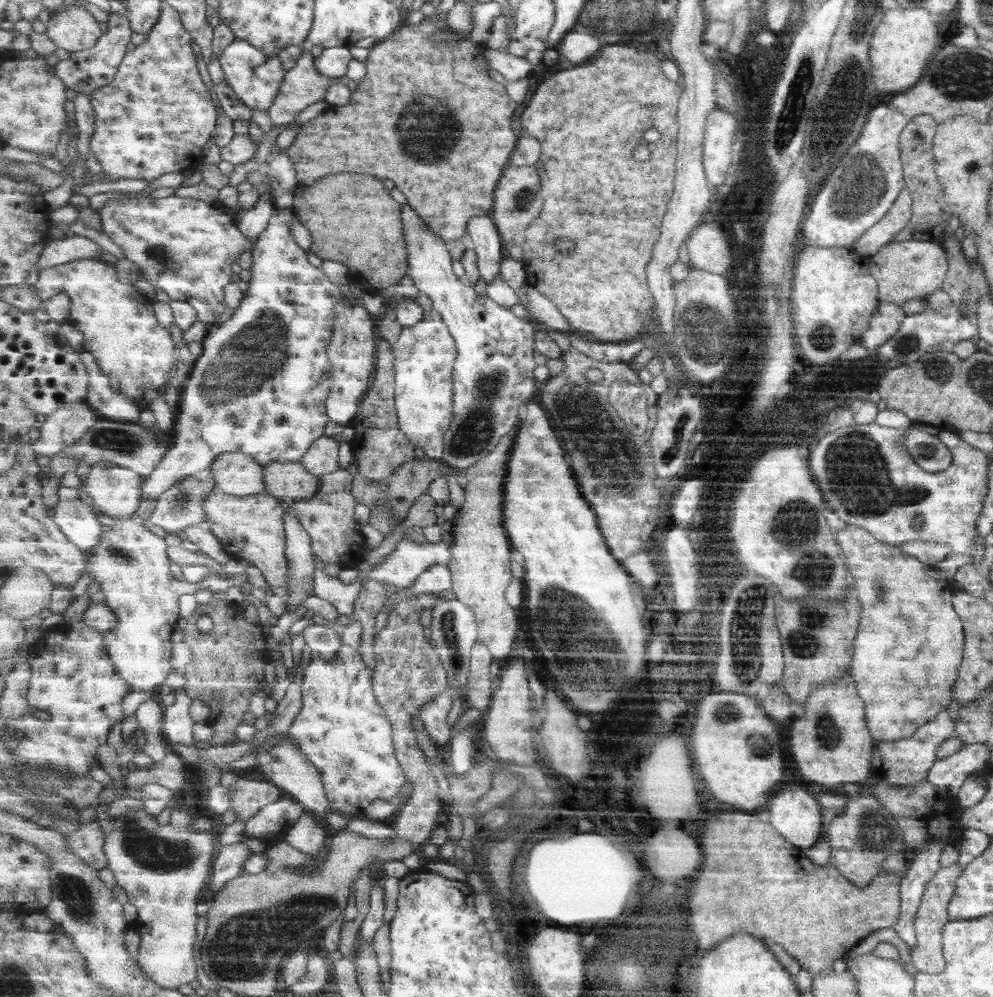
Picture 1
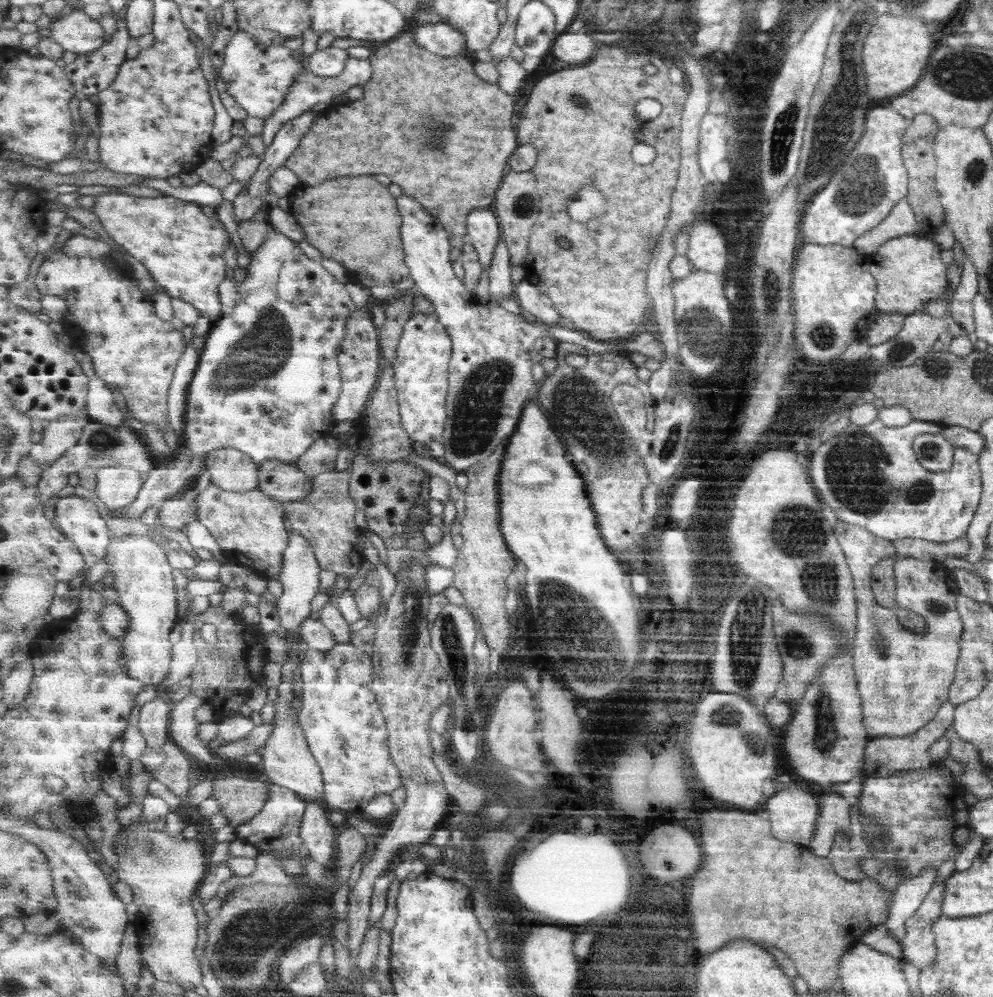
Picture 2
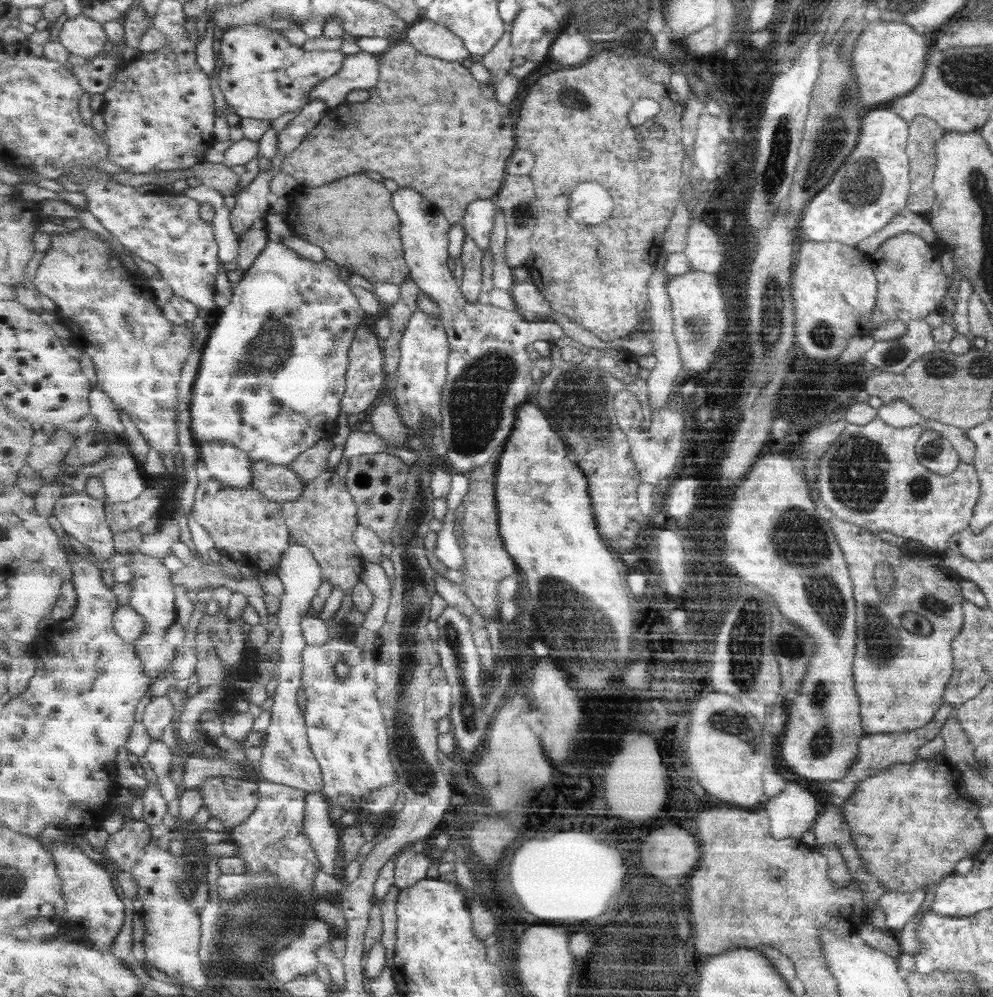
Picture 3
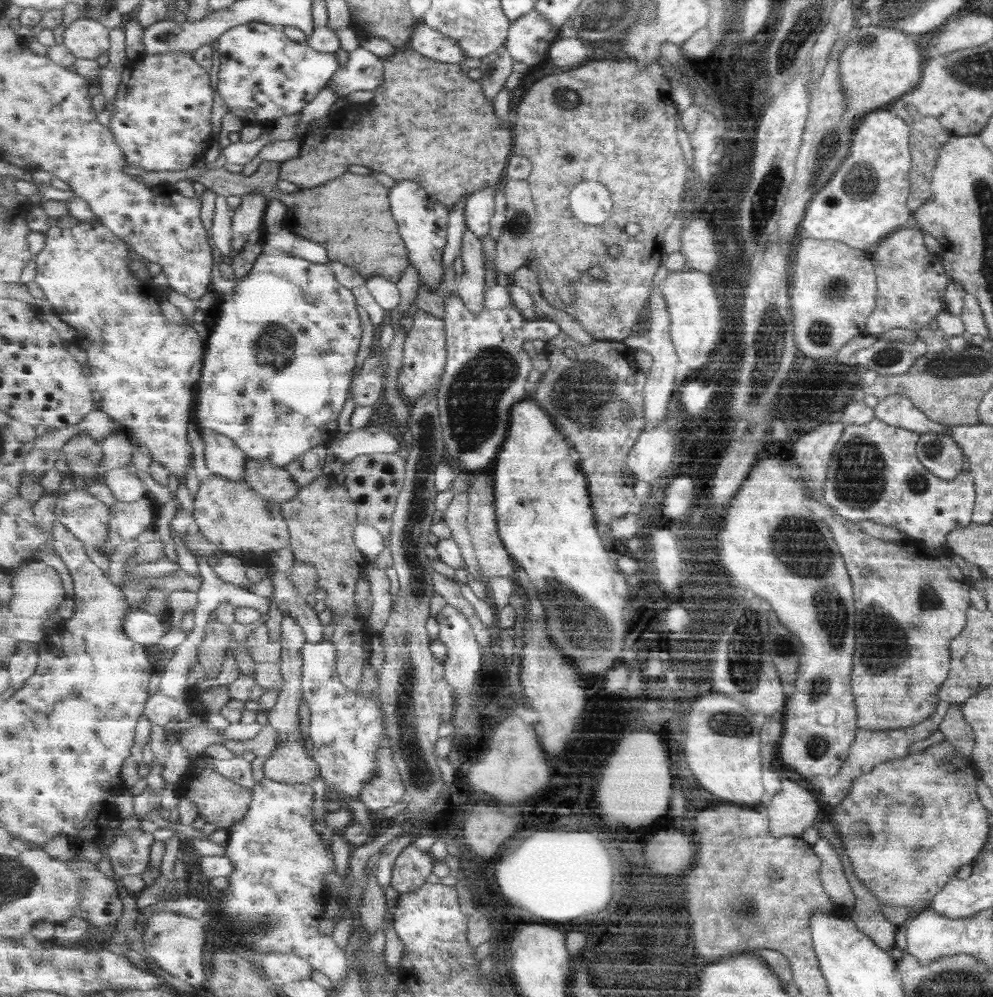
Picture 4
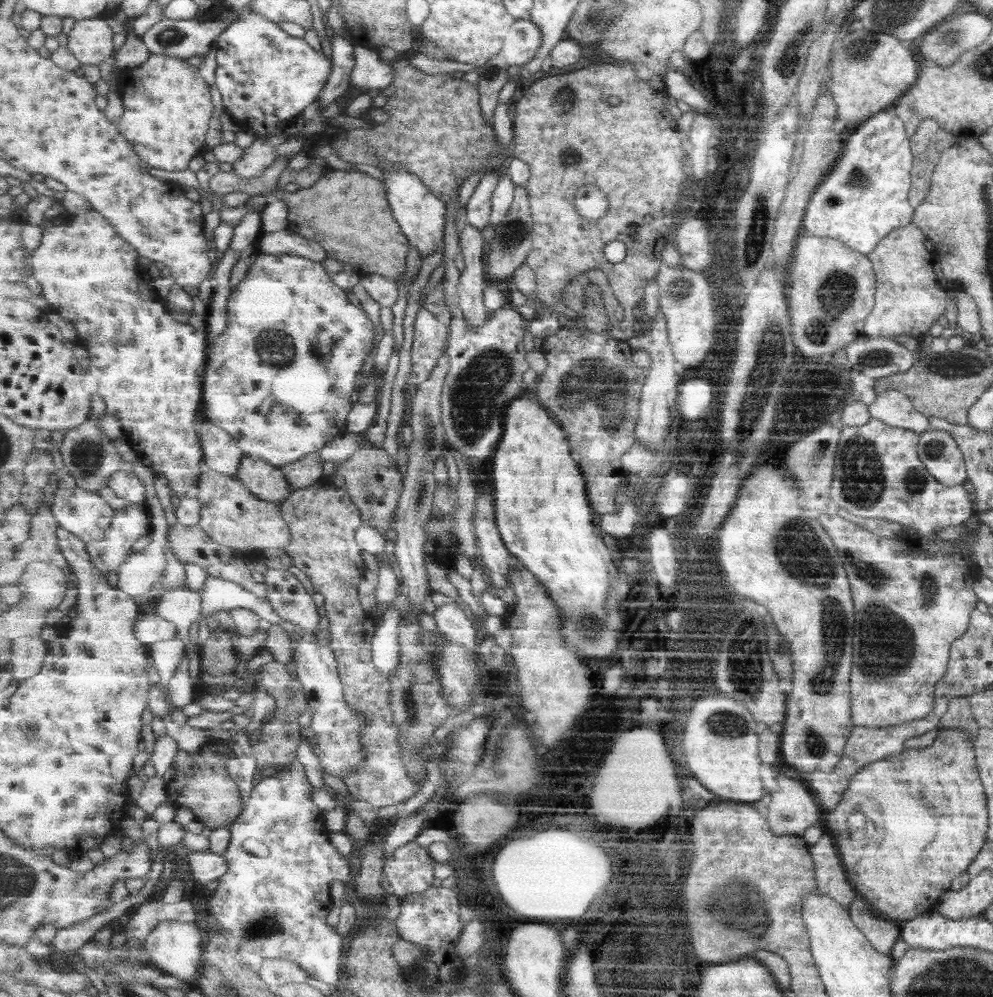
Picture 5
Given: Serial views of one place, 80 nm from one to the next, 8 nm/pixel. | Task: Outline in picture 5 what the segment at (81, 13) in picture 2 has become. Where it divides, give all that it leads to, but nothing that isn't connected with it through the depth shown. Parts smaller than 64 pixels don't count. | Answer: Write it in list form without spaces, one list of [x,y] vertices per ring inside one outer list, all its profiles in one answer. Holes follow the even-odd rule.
[[[103,17],[79,20],[67,34],[67,47],[82,64],[98,65],[113,57],[114,33]]]

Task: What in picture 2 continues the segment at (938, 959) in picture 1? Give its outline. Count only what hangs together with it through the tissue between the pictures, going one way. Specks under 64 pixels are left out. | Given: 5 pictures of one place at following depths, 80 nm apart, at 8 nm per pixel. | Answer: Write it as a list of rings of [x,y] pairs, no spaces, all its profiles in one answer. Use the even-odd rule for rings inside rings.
[[[944,881],[932,883],[921,905],[906,921],[905,936],[898,939],[902,952],[902,960],[910,962],[920,971],[932,967],[935,958],[935,943],[931,925],[943,915],[941,897]]]

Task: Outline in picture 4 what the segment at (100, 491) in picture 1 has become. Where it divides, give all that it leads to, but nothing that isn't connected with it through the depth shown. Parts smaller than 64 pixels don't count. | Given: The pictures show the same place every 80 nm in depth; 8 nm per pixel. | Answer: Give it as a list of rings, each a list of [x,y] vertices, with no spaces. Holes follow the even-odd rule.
[[[131,468],[109,470],[103,474],[103,481],[118,501],[133,503],[147,495],[146,487]]]

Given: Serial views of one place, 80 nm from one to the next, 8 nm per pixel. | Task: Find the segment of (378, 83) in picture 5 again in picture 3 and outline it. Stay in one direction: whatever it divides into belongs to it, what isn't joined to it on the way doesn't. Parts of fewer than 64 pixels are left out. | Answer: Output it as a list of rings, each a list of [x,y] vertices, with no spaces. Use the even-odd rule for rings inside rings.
[[[361,51],[346,55],[341,70],[330,78],[322,80],[312,88],[310,100],[325,101],[329,109],[336,109],[347,100],[351,90],[367,90],[377,86],[380,81],[378,56]]]

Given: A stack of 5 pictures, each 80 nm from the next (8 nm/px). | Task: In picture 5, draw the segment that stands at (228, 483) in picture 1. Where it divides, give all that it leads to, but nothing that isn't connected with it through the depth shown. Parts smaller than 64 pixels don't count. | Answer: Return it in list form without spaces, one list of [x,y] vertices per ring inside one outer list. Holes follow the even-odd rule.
[[[200,414],[200,419],[196,422],[199,430],[199,437],[202,441],[204,452],[204,462],[211,469],[217,472],[236,476],[242,458],[246,454],[238,445],[238,442],[219,425],[207,420],[207,417]]]

